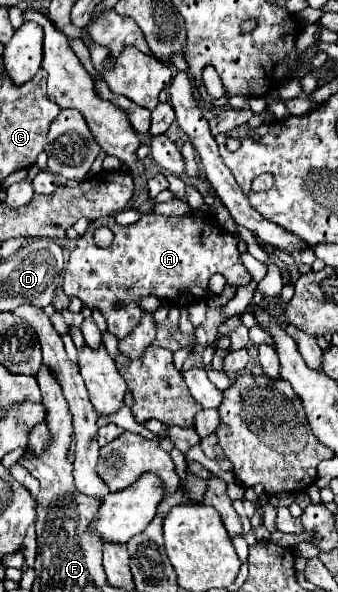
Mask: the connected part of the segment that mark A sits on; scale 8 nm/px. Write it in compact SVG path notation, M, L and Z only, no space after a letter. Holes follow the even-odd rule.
M148 213L128 227L114 223L114 217L102 217L90 223L70 253L62 287L68 297L78 297L86 307L100 309L108 321L108 331L122 339L140 321L140 297L154 295L172 305L186 305L206 295L208 279L214 273L222 273L226 281L236 287L250 283L250 275L240 261L236 237L222 231L212 217L198 219L194 215L166 217ZM102 225L114 233L108 249L100 249L94 243L94 229Z

